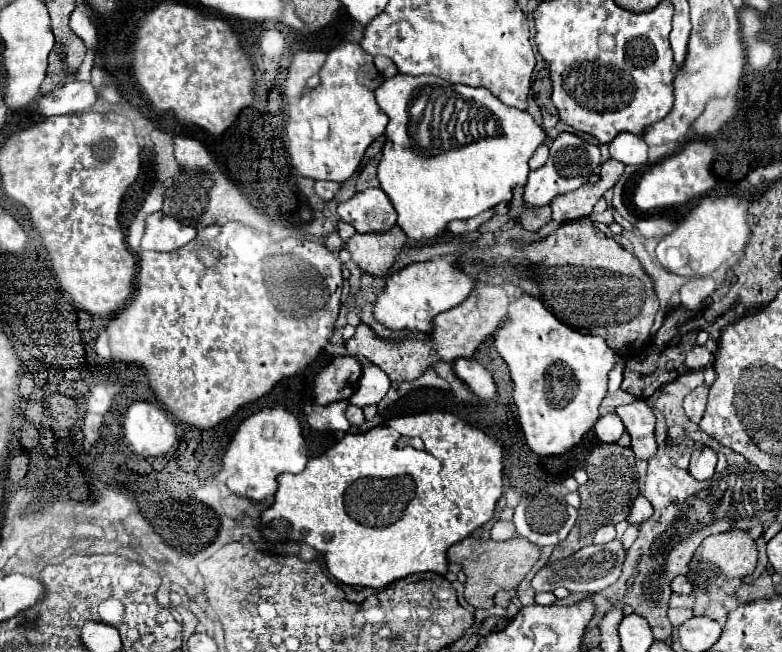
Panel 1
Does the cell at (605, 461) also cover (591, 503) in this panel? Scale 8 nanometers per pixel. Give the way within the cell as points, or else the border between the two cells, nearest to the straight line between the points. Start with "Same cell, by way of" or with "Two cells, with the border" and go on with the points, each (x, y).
Same cell, by way of (602, 483)

